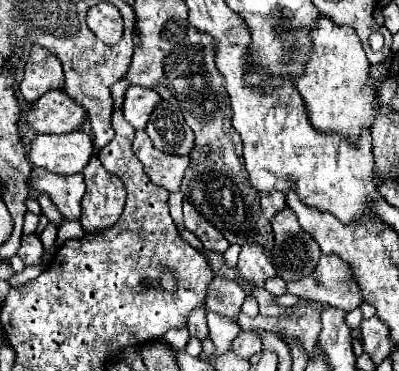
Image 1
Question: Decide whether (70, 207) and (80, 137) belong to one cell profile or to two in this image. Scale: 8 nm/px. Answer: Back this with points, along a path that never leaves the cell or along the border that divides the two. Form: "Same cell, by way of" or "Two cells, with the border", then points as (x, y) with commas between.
Two cells, with the border (33, 166), (45, 168), (47, 171), (56, 174), (76, 175), (82, 173)

